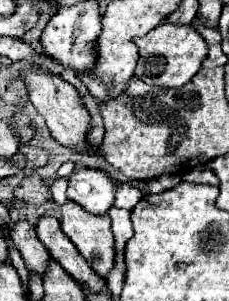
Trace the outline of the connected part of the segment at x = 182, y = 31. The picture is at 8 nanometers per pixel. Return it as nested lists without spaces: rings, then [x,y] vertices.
[[[162,22],[148,34],[134,38],[134,42],[140,50],[134,76],[146,84],[160,88],[182,88],[200,70],[202,60],[208,54],[208,46],[194,26],[172,26],[168,22]]]

